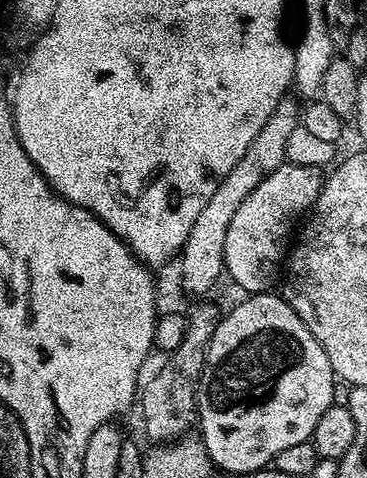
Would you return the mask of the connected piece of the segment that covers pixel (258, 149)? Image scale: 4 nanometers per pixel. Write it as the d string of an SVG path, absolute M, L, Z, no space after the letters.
M286 98L275 106L275 114L267 118L267 126L259 130L255 142L247 146L247 154L231 166L231 174L223 178L219 190L211 194L211 202L203 206L199 218L195 218L195 226L191 226L191 234L187 242L181 247L179 261L181 260L181 288L189 296L201 296L216 286L225 272L225 247L227 246L227 230L231 230L231 218L235 218L235 210L247 202L247 194L267 178L267 174L274 172L281 164L286 163L285 151L287 138L291 138L291 130L299 127L299 104L296 99Z

